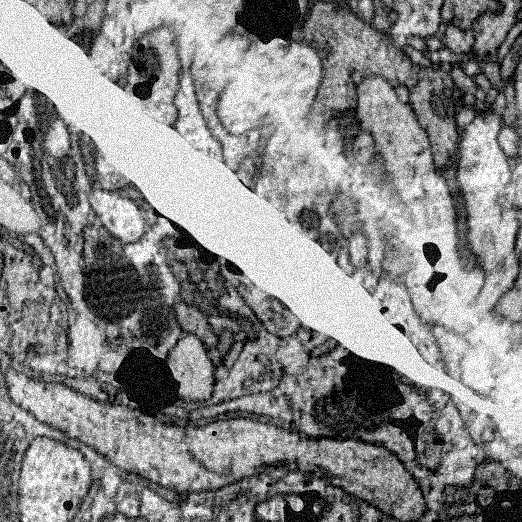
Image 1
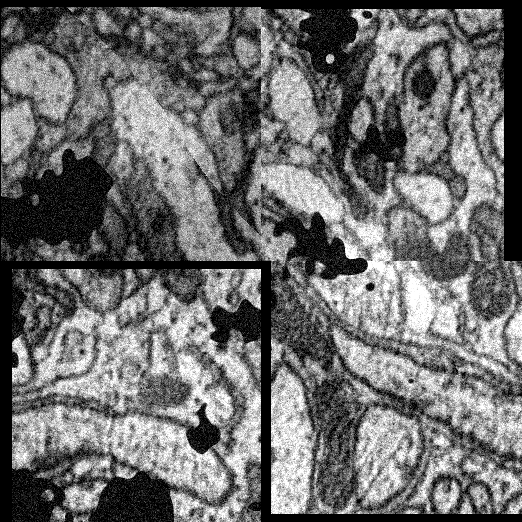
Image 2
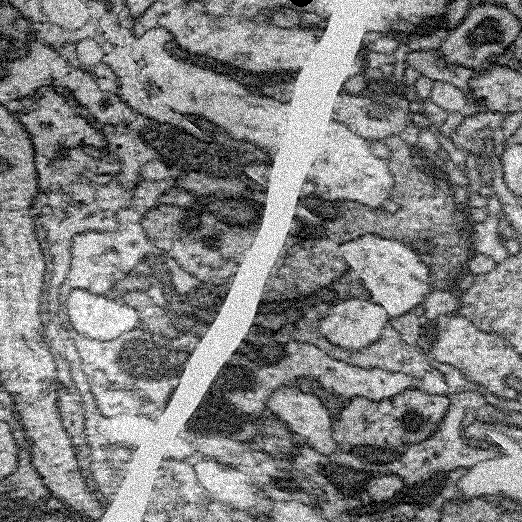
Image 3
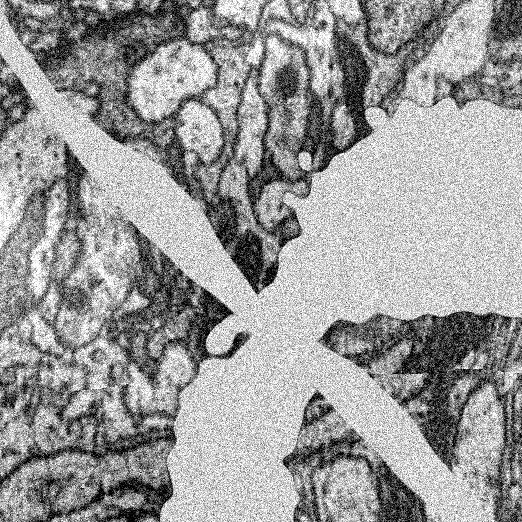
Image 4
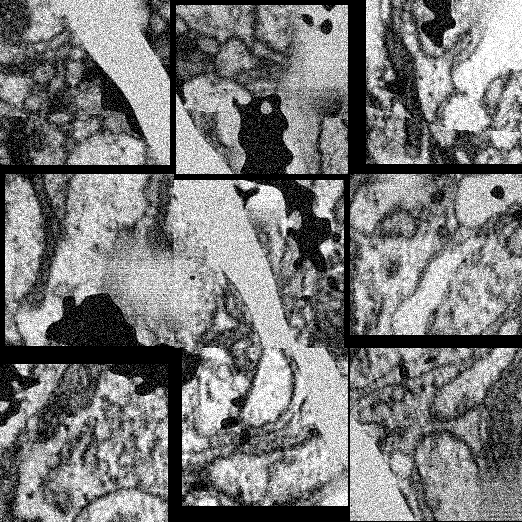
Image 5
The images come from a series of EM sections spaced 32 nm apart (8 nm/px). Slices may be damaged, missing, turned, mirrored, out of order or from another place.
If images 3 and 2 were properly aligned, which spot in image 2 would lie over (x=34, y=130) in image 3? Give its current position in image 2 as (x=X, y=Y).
(x=193, y=420)

